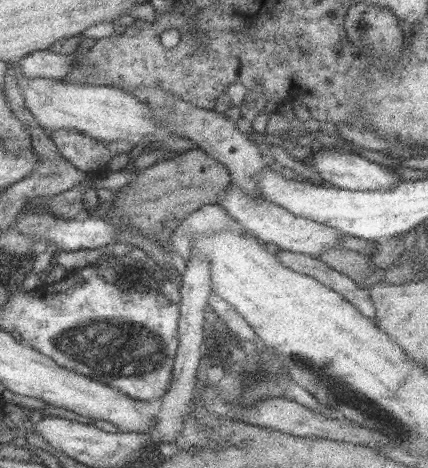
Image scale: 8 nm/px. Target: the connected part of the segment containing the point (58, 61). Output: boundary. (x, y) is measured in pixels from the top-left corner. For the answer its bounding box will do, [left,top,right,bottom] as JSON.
[17,50,73,79]

